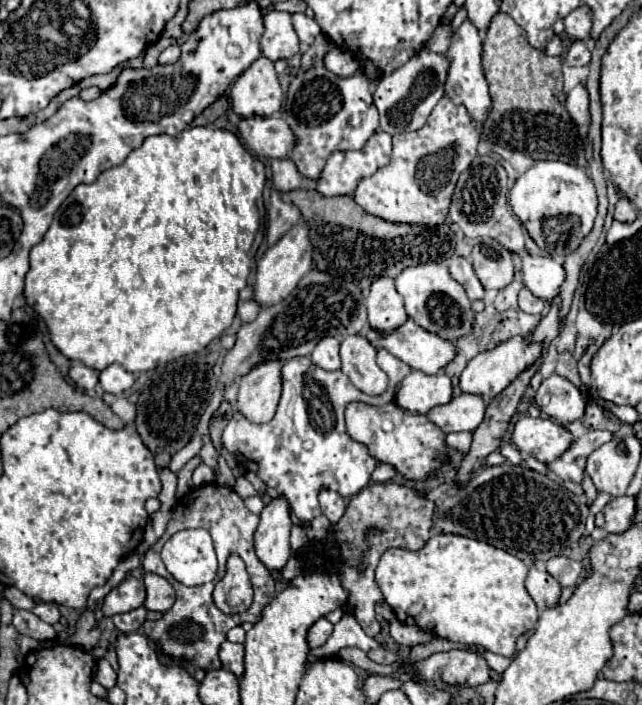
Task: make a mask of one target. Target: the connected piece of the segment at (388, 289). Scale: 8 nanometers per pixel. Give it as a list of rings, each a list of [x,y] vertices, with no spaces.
[[[382,276],[372,282],[370,294],[366,298],[368,322],[372,328],[382,332],[392,332],[406,322],[406,312],[402,306],[402,296],[394,288],[394,280]]]

